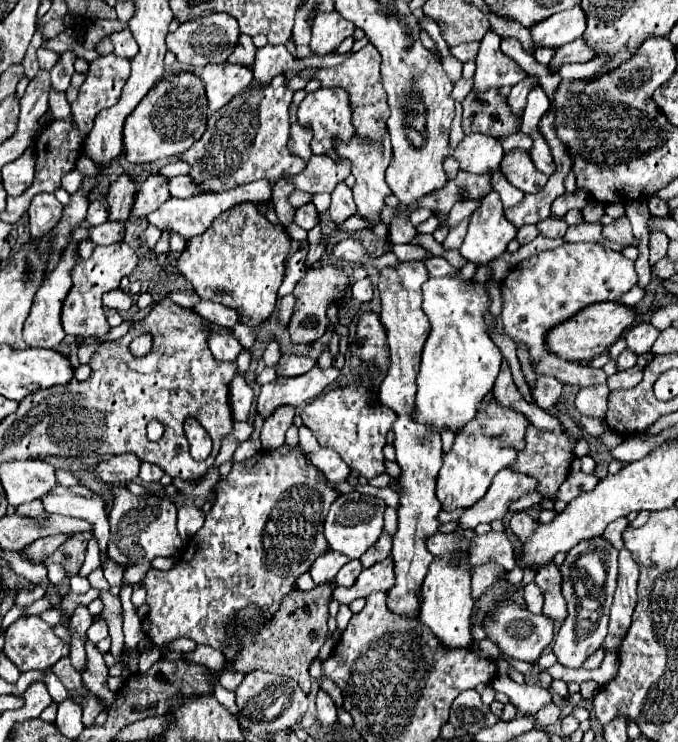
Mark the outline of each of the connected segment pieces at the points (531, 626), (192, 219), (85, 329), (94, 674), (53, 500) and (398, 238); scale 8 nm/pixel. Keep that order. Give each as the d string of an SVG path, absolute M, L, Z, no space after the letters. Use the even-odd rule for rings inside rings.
M514 600L498 602L498 606L486 614L482 622L482 630L486 632L486 638L500 648L502 654L524 662L536 662L554 638L554 624L550 618L530 614L524 606L520 606Z
M256 180L256 182L250 182L250 184L244 184L244 186L236 186L232 190L226 190L222 194L210 194L210 192L204 192L204 194L196 194L190 198L169 198L154 212L150 212L146 218L150 224L154 224L156 228L160 230L168 230L168 228L175 228L175 232L182 238L188 240L192 236L198 236L202 232L206 232L210 228L210 224L222 216L226 210L230 210L232 206L240 204L240 202L266 202L272 198L272 190L274 190L274 184L270 182L262 182L262 180Z
M116 242L114 246L96 246L90 258L78 258L72 274L72 288L62 304L62 326L66 334L82 336L106 336L110 324L106 322L102 308L102 294L120 286L122 276L128 276L138 262L136 252L126 242Z
M86 640L84 646L86 646L86 654L88 654L88 670L82 674L82 680L86 682L86 686L88 686L94 694L102 696L104 702L106 702L106 708L110 708L116 694L110 692L110 690L106 688L106 684L104 684L104 680L106 680L106 676L108 676L108 668L106 668L106 664L104 664L104 658L102 658L100 650L98 650L90 640Z
M54 486L50 494L42 498L44 510L50 514L62 514L62 516L72 516L80 520L88 520L92 526L92 536L98 540L100 552L106 552L106 542L110 534L110 522L108 522L108 508L106 500L92 492L86 486Z
M398 216L390 222L390 242L392 244L410 244L418 236L418 230L410 224L406 216Z

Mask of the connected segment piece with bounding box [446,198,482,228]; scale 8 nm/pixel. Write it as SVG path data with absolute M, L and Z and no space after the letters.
M478 198L476 200L471 201L460 201L458 202L458 206L454 206L452 210L450 210L450 214L448 214L448 220L446 220L446 226L450 228L450 226L454 226L454 224L458 224L458 222L462 222L462 218L468 218L478 206L480 206L480 202L482 198Z

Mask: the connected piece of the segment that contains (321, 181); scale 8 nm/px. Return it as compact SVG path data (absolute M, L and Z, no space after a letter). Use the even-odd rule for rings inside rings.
M314 156L306 168L298 174L286 176L284 180L294 184L296 190L302 192L332 192L338 182L344 182L350 176L350 162L344 158L330 158L330 156Z

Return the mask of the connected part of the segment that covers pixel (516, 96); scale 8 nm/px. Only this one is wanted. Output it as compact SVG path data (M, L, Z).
M530 76L530 78L518 82L518 84L512 88L512 92L510 92L510 96L508 96L508 102L510 102L510 110L514 110L514 116L522 116L522 110L526 108L526 94L528 94L528 90L530 90L536 82L538 82L538 80L536 80L534 76Z

